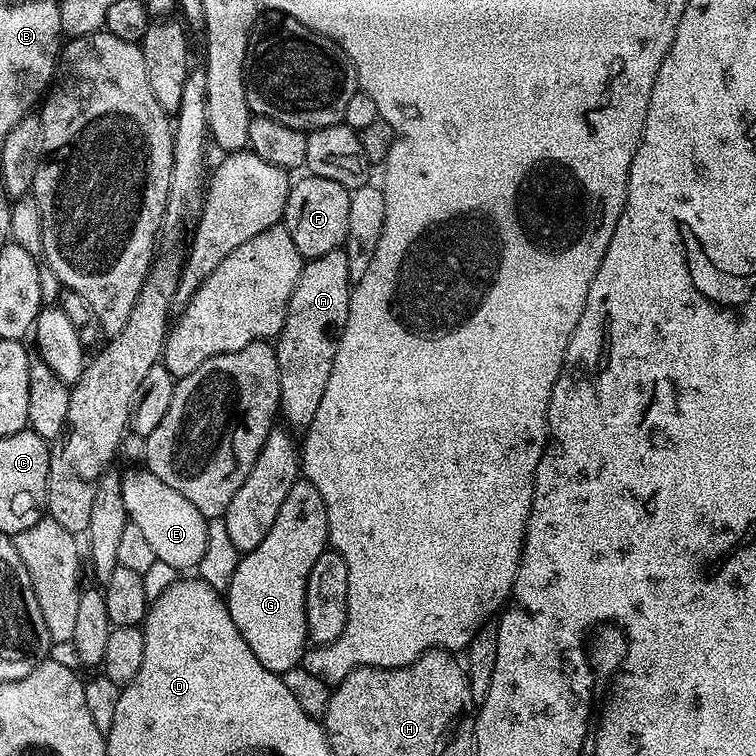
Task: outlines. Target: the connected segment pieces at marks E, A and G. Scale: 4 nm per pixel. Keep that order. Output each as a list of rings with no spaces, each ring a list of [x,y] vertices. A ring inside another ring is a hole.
[[[132,468],[120,476],[120,497],[128,511],[128,520],[142,530],[156,559],[166,562],[166,566],[177,570],[199,569],[208,545],[208,520],[178,490],[166,486],[153,472],[140,468]]]
[[[343,247],[319,253],[301,267],[284,314],[284,325],[274,344],[280,371],[278,412],[289,424],[289,429],[307,430],[314,414],[318,414],[322,394],[326,394],[326,382],[330,382],[336,342],[348,317],[349,295],[350,281]]]
[[[307,482],[293,483],[290,494],[286,494],[286,502],[282,502],[282,510],[278,510],[278,518],[274,518],[274,526],[262,538],[262,542],[252,552],[241,555],[236,563],[234,578],[226,590],[228,613],[234,626],[242,634],[246,646],[258,658],[258,662],[273,674],[285,674],[292,667],[301,663],[309,639],[308,623],[304,599],[306,598],[306,582],[314,562],[326,551],[328,538],[328,519],[326,518],[326,502],[322,494],[313,484]]]

